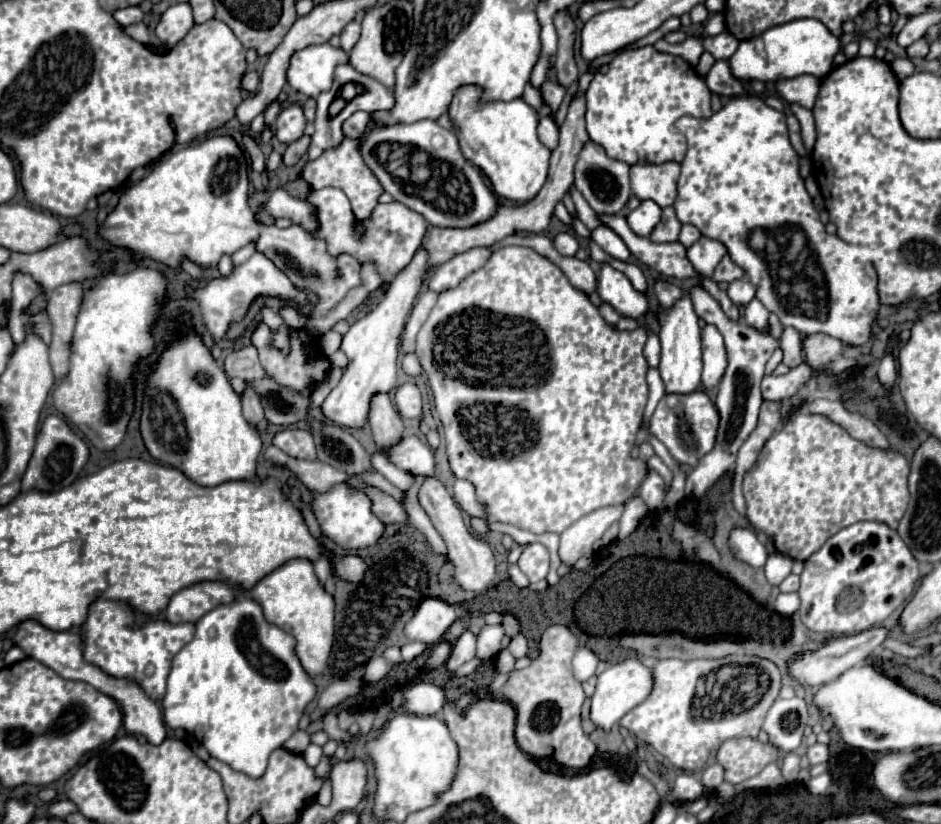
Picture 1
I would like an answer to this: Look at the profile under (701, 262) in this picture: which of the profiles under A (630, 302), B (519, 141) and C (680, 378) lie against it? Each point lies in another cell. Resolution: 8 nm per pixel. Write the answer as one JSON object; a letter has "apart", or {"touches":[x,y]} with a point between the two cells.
{"A":"apart","B":"apart","C":"apart"}

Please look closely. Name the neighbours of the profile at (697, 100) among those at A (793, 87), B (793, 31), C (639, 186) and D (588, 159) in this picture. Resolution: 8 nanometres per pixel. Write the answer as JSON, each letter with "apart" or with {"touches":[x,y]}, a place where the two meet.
{"A":"apart","B":"apart","C":{"touches":[655,163]},"D":{"touches":[606,153]}}

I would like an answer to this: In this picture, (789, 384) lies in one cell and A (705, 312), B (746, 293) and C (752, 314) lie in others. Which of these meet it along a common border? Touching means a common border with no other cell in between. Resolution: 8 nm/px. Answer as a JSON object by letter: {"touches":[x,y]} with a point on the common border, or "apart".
{"A":{"touches":[760,388]},"B":"apart","C":"apart"}

